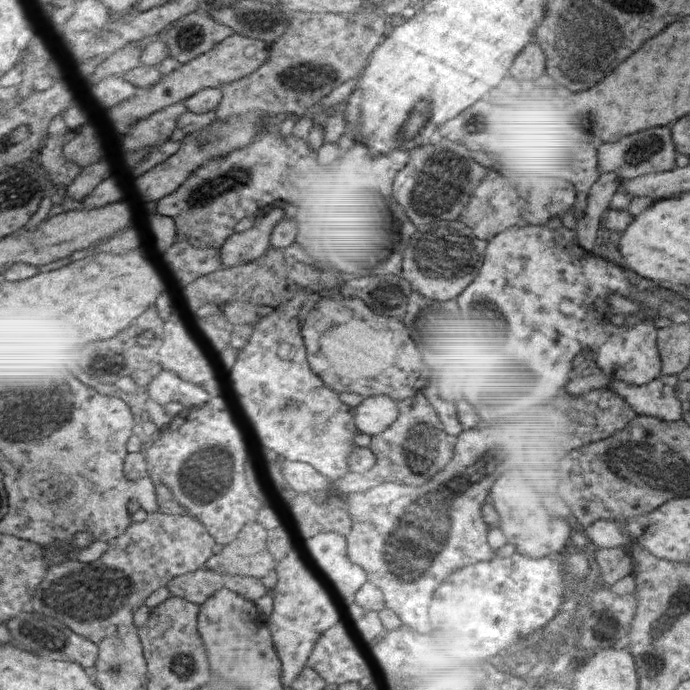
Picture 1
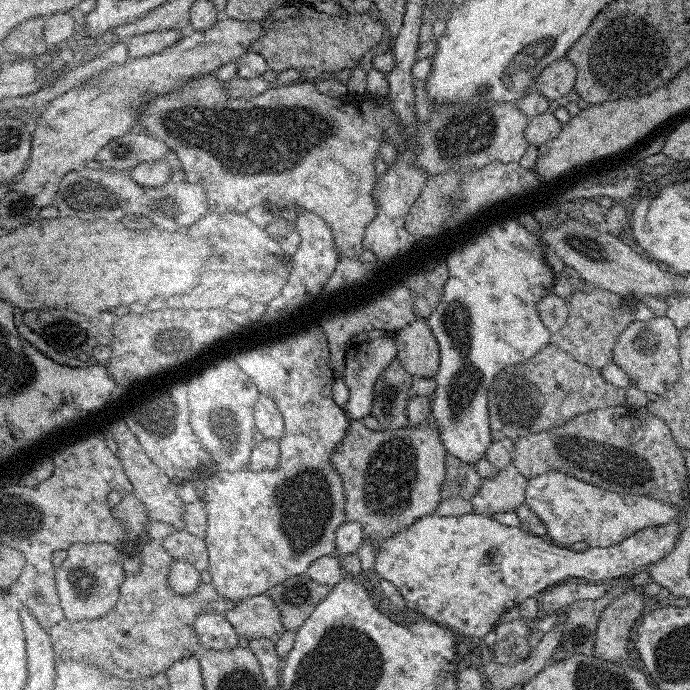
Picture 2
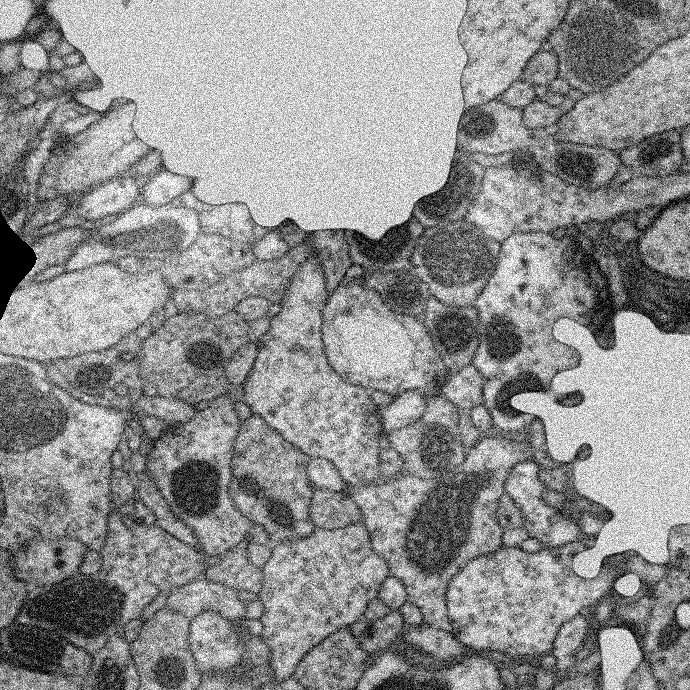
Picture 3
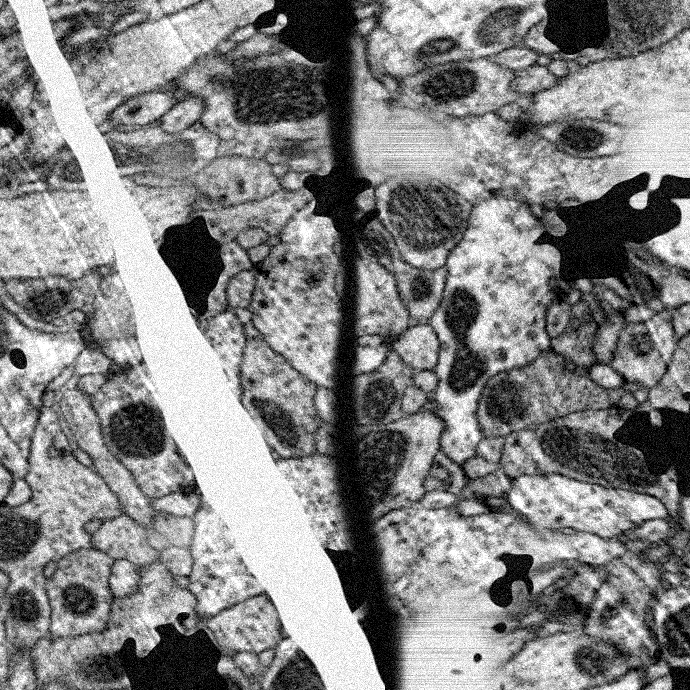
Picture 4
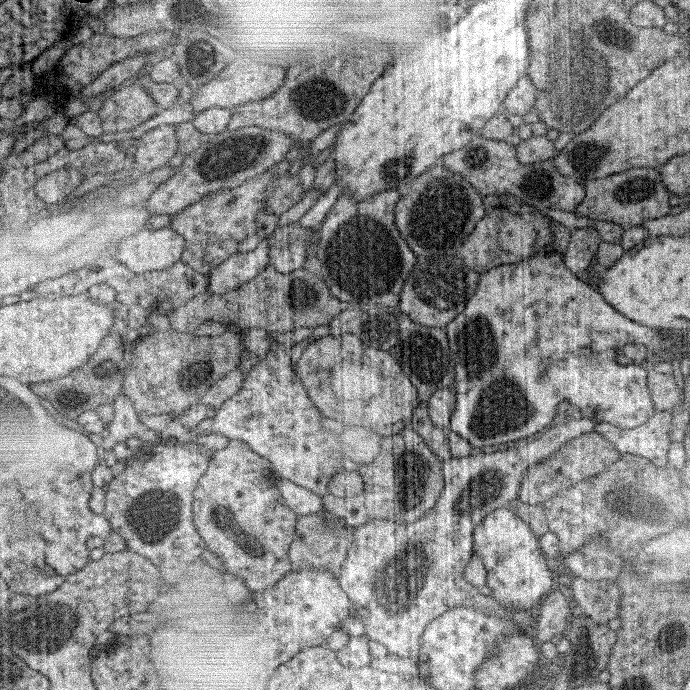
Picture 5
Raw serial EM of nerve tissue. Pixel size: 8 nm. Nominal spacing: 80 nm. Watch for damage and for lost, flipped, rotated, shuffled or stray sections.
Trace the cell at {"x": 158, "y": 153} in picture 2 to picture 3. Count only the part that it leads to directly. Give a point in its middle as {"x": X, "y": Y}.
{"x": 113, "y": 198}

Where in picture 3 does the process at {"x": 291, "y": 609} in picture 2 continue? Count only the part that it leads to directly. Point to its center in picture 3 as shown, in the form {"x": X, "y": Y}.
{"x": 373, "y": 636}

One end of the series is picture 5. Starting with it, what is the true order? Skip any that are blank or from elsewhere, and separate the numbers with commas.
5, 1, 3, 4, 2

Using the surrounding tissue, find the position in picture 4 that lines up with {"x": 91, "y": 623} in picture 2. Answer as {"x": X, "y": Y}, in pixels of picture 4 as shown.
{"x": 79, "y": 632}

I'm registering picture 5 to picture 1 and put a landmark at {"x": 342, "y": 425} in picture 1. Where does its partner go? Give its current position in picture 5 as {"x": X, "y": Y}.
{"x": 337, "y": 450}

